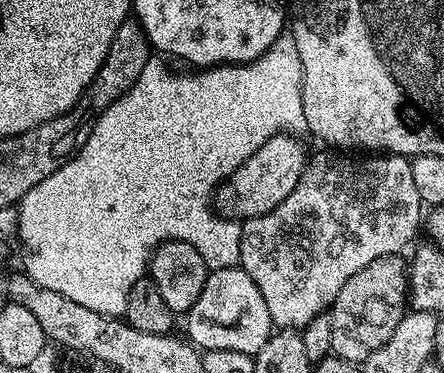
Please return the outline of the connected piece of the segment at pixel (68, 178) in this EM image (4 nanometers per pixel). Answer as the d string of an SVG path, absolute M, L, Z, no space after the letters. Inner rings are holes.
M291 35L280 36L266 54L262 54L257 60L243 66L217 66L205 70L191 70L181 72L175 67L167 68L163 64L163 59L149 58L146 66L142 66L142 74L114 102L110 107L100 114L96 123L92 125L89 133L84 138L83 144L76 151L76 155L71 160L67 160L62 167L54 170L34 190L26 193L18 205L19 229L18 238L24 242L24 268L23 271L38 286L46 290L54 290L54 294L62 294L62 298L70 298L70 302L78 302L78 306L86 306L86 310L94 310L103 316L120 318L124 316L124 311L128 305L128 295L134 286L134 282L145 279L146 271L149 269L153 252L160 244L165 244L168 240L178 242L190 242L198 254L213 269L231 268L234 262L240 259L240 229L239 223L232 220L223 220L218 213L212 212L212 191L220 183L227 181L250 158L250 154L257 152L270 138L281 134L291 133L292 128L301 127L304 119L304 107L302 106L302 90L304 89L304 75L302 74L302 58L298 58L296 44L292 41Z

